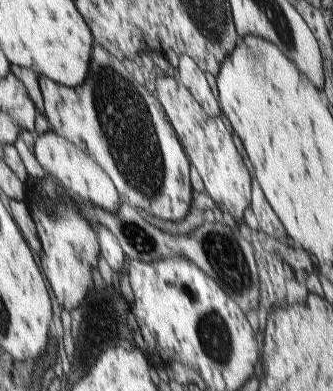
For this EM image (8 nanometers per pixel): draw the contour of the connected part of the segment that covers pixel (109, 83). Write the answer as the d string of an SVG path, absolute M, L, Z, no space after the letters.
M95 43L92 51L91 72L88 74L87 81L83 82L83 85L80 85L79 87L67 87L60 83L55 83L55 81L45 77L45 75L38 75L38 82L44 101L44 114L46 115L51 131L57 133L57 135L64 136L64 138L69 141L72 141L73 145L80 147L81 151L88 153L93 161L96 161L102 168L104 168L105 173L109 175L111 181L113 181L113 185L117 188L121 202L128 203L131 207L141 207L141 209L146 213L149 213L149 215L164 219L165 221L176 222L185 219L187 211L191 209L191 197L193 197L193 188L191 187L191 179L189 179L190 161L179 141L179 138L175 134L171 123L168 121L161 103L156 98L156 95L147 90L144 85L137 82L137 80L133 78L133 75L127 71L122 61L119 61L119 59L117 59L108 48L101 47L99 43Z

